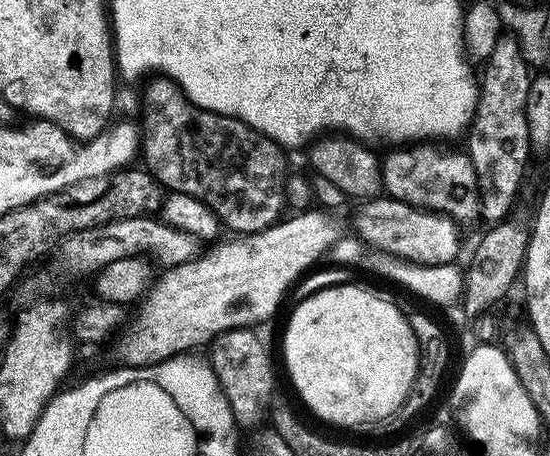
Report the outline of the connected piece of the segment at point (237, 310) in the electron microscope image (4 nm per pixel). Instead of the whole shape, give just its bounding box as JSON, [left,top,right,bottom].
[114,208,343,366]

